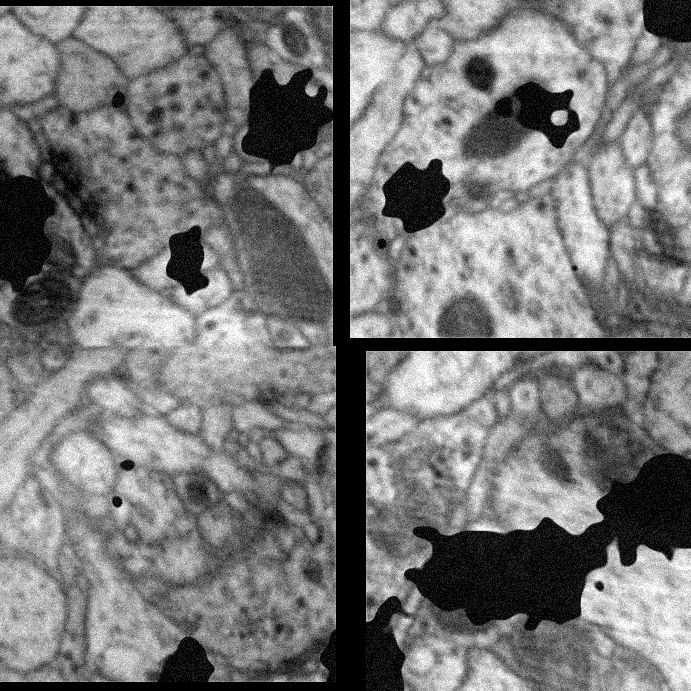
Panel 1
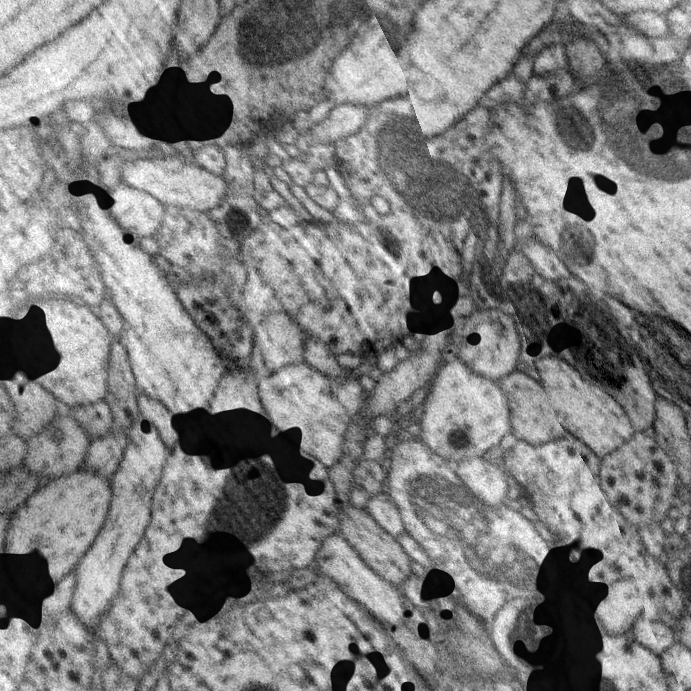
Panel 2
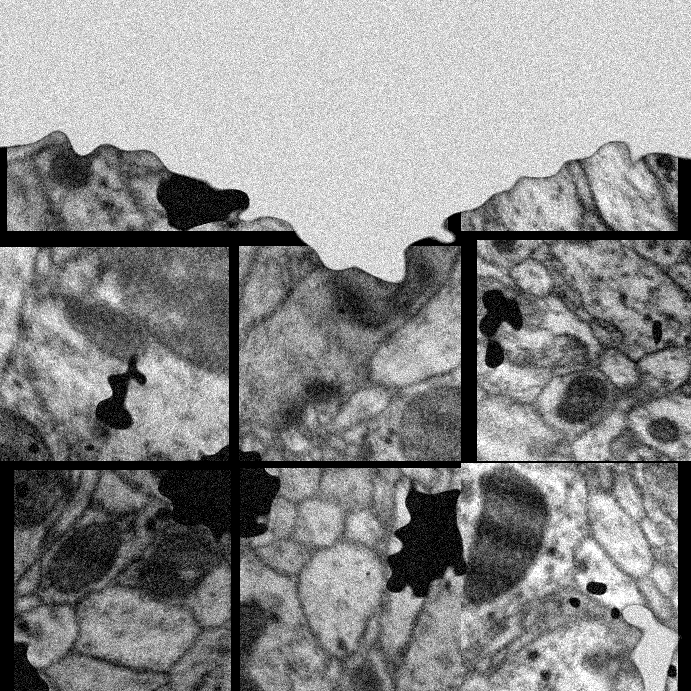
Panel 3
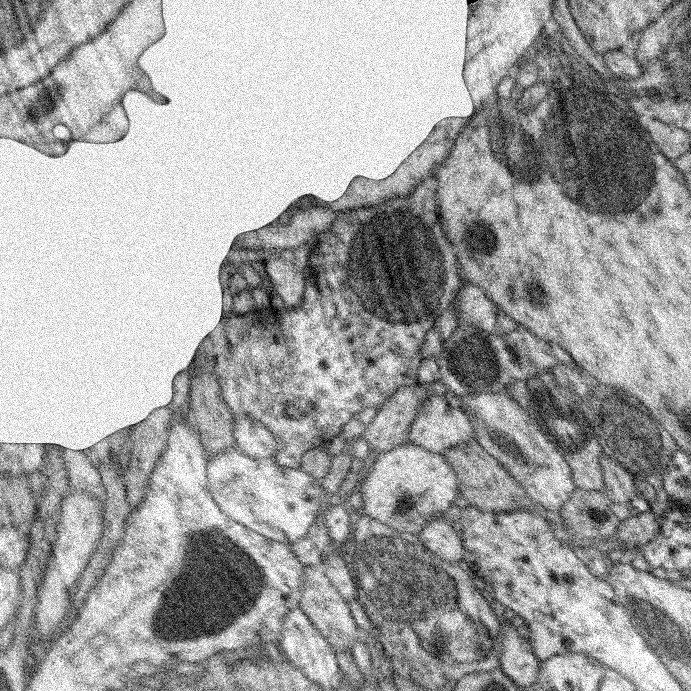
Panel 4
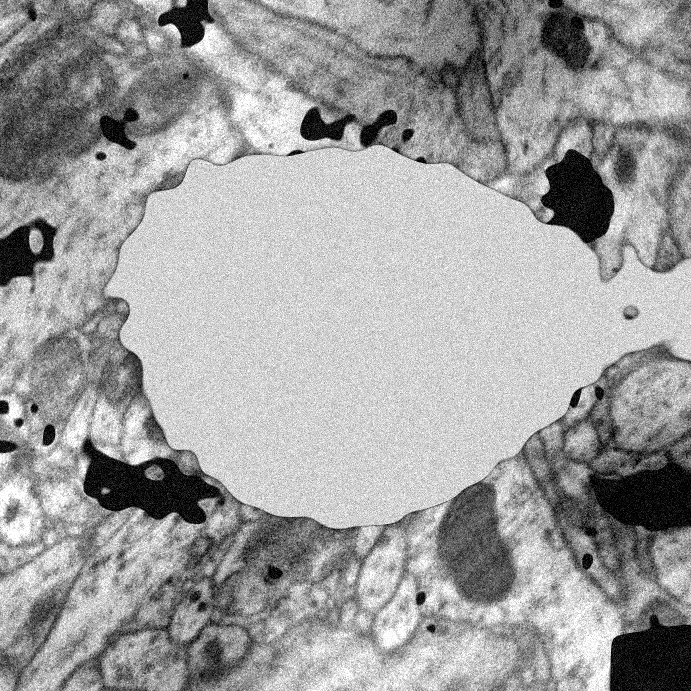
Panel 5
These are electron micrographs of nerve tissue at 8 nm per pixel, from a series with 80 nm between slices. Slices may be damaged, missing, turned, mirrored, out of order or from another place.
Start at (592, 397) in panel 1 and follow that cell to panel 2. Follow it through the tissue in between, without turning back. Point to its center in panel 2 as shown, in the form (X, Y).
(627, 45)

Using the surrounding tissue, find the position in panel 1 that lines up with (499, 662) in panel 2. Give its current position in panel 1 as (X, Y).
(690, 314)

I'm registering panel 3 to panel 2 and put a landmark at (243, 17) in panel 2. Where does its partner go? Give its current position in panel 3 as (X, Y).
(321, 277)

